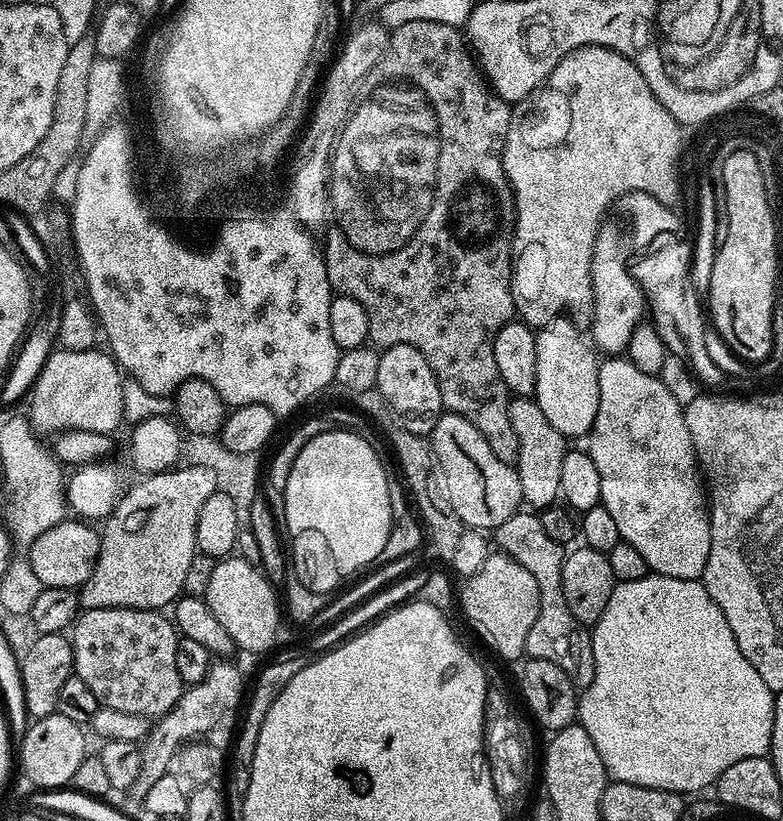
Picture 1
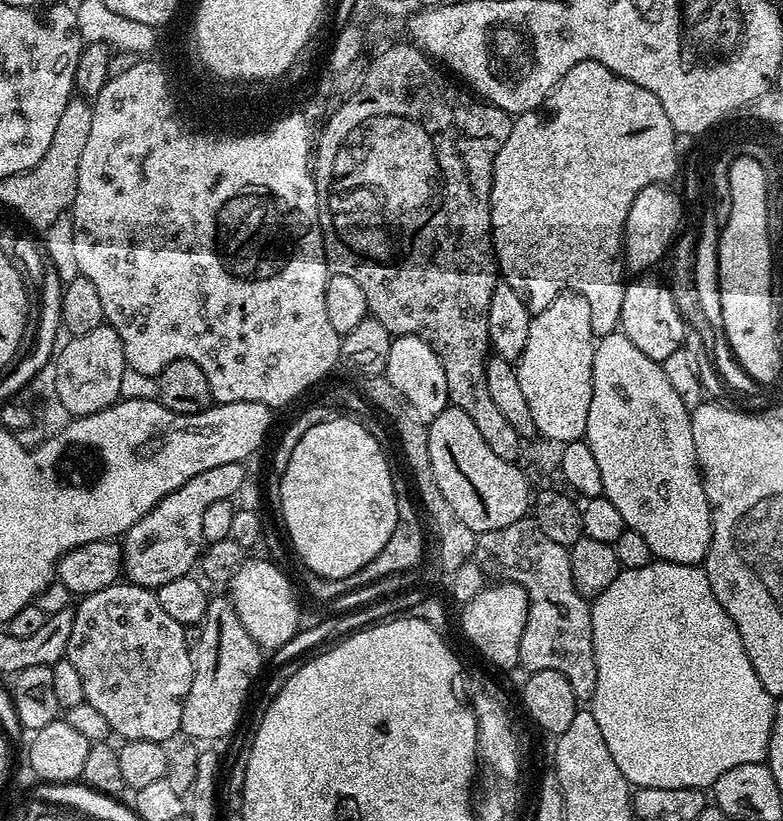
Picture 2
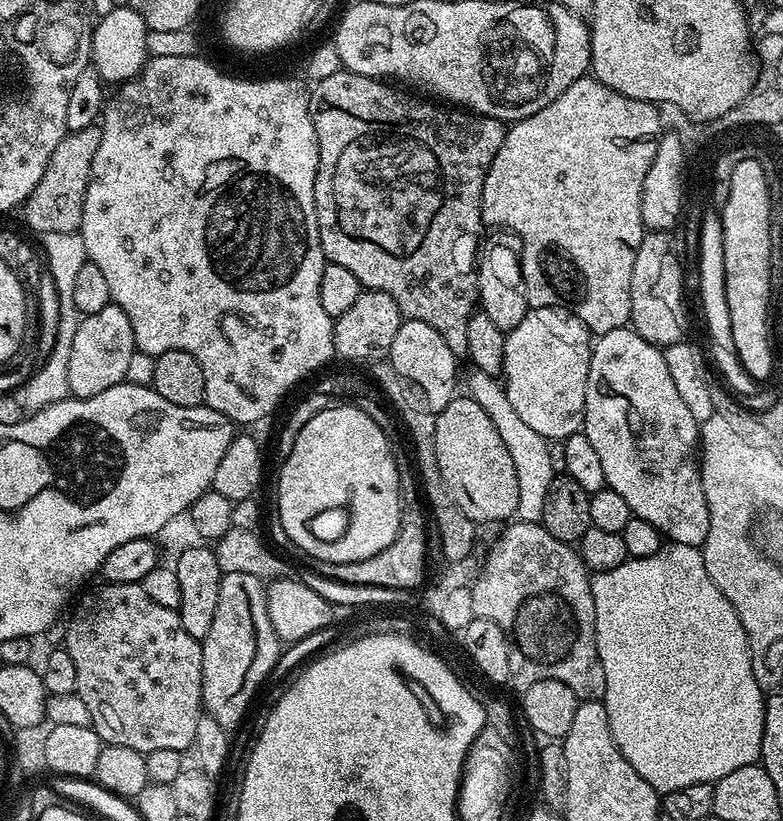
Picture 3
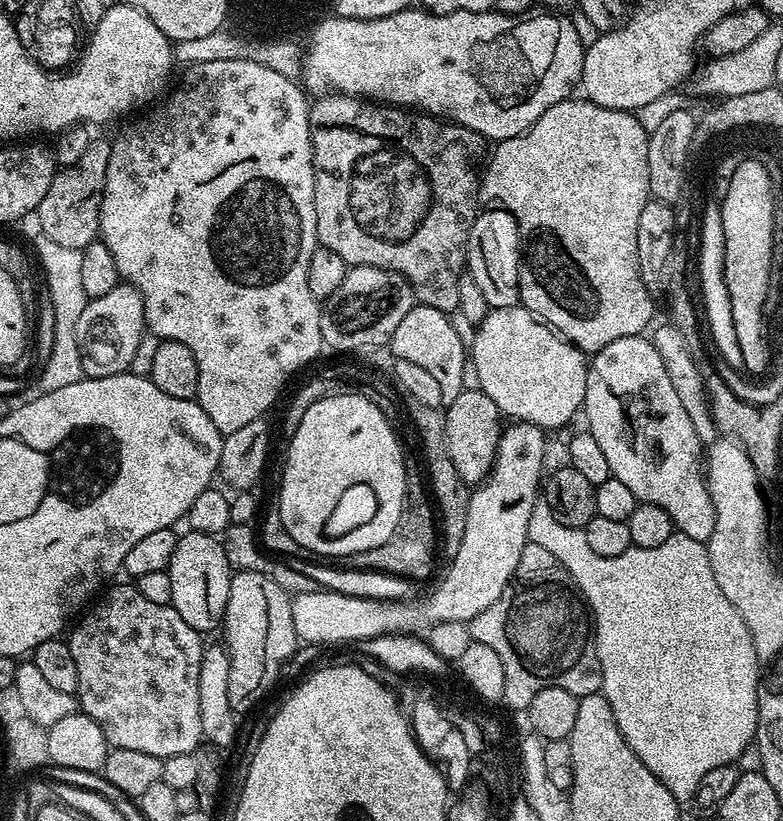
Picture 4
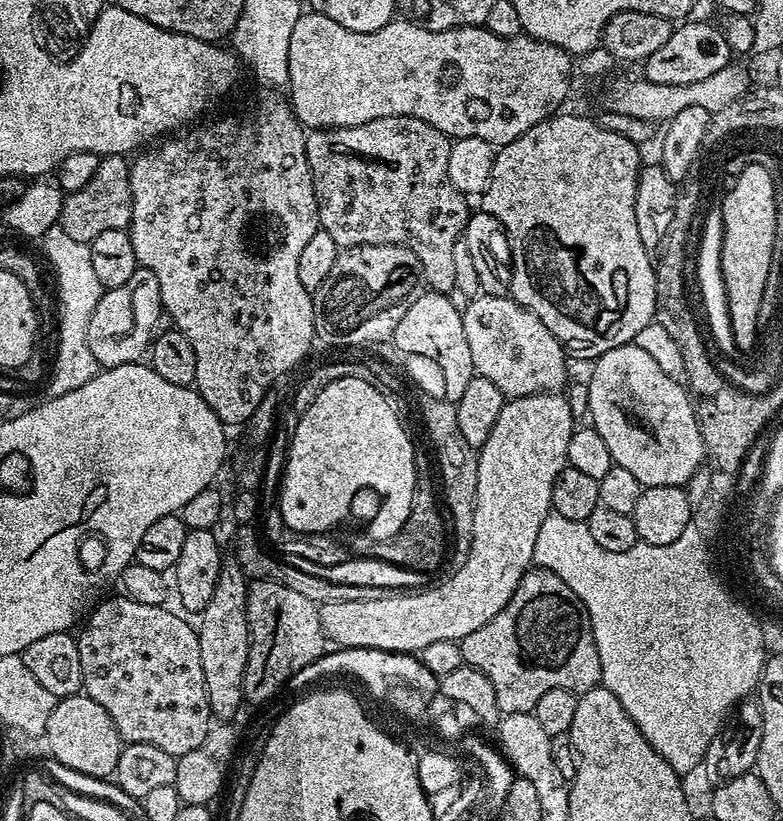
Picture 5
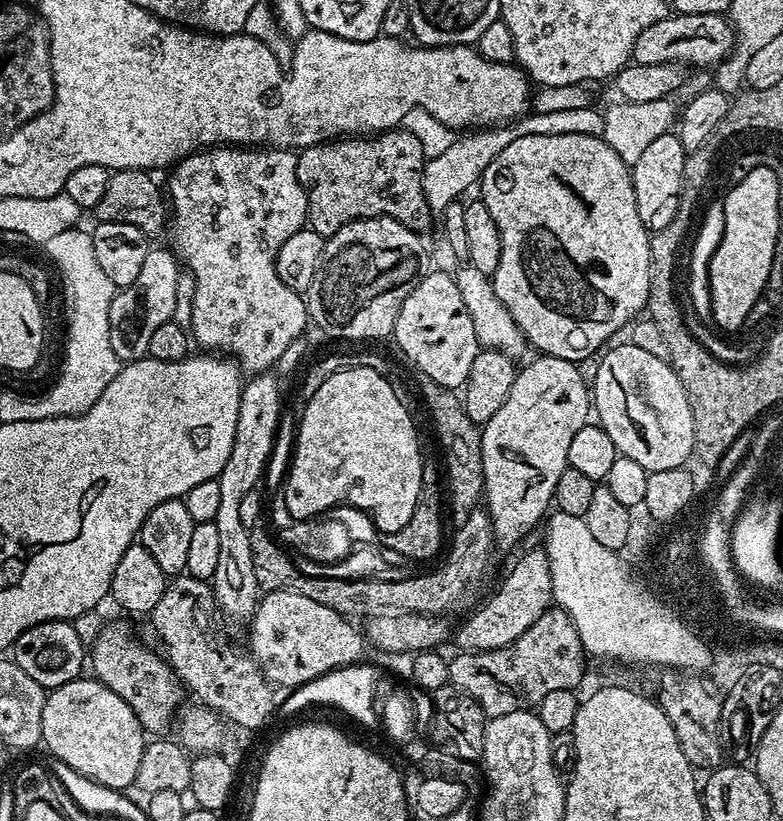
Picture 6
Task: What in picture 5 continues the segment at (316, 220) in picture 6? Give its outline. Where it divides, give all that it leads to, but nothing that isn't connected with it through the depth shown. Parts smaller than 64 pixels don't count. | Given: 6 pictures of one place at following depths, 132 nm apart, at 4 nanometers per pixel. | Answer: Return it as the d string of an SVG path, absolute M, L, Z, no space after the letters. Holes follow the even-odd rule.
M391 116L390 118L374 118L374 122L366 122L362 126L350 126L349 128L318 128L309 131L305 135L306 158L308 159L308 173L312 175L312 185L316 195L316 219L319 227L341 248L353 248L359 244L397 244L403 248L409 248L418 258L418 262L424 271L425 285L433 292L445 294L456 287L454 282L454 246L463 237L464 228L468 225L470 207L468 208L466 196L455 188L447 174L447 159L450 158L450 150L453 141L442 130L434 130L430 122L422 122L413 116Z

